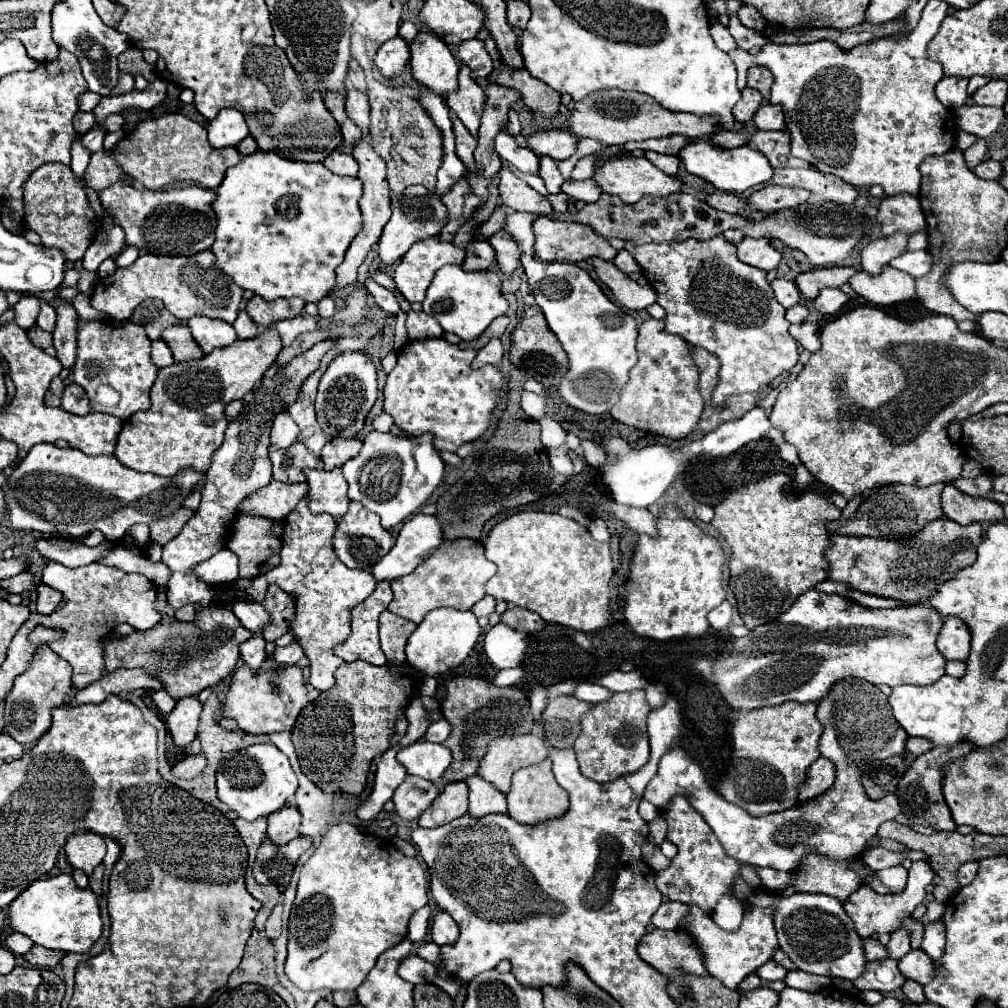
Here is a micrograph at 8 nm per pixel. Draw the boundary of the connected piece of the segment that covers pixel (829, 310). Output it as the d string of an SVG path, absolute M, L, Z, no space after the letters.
M822 289L820 295L814 299L814 307L822 315L834 315L846 301L848 295L842 293L840 289Z

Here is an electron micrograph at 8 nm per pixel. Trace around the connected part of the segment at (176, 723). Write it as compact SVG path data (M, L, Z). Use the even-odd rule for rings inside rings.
M186 697L176 701L174 711L166 717L166 727L170 729L176 747L186 749L196 739L200 711L202 703L198 701L198 697Z

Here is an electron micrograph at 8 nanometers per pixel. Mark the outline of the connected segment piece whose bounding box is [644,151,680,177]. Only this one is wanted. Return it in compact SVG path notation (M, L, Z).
M646 151L644 153L660 171L664 171L664 173L668 173L668 175L676 175L676 171L678 171L678 157L672 157L672 155L660 155L660 153L652 153L652 151Z

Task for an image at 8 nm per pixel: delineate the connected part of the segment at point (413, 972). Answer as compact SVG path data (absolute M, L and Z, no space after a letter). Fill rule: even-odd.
M408 955L398 967L398 975L402 979L414 983L414 985L418 985L418 983L432 983L434 981L434 973L436 973L434 967L428 961L420 959L418 955Z

